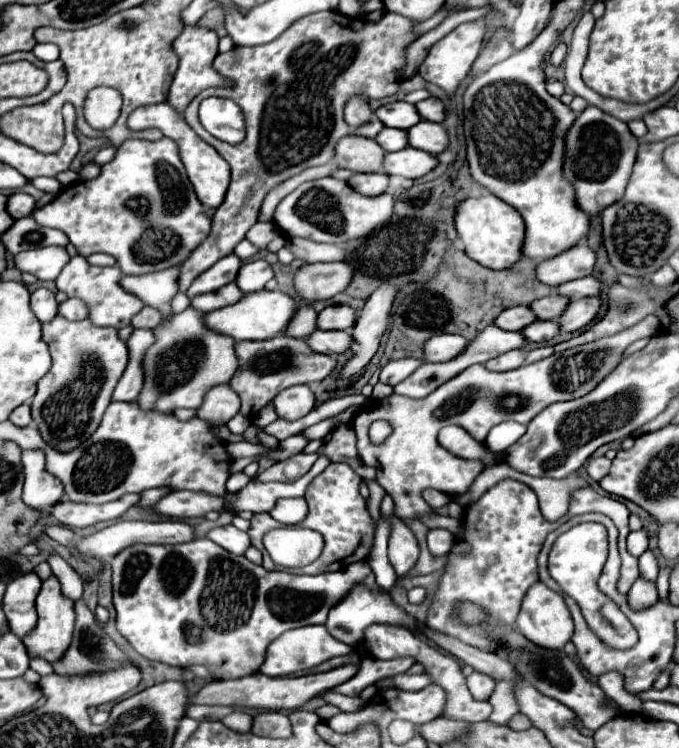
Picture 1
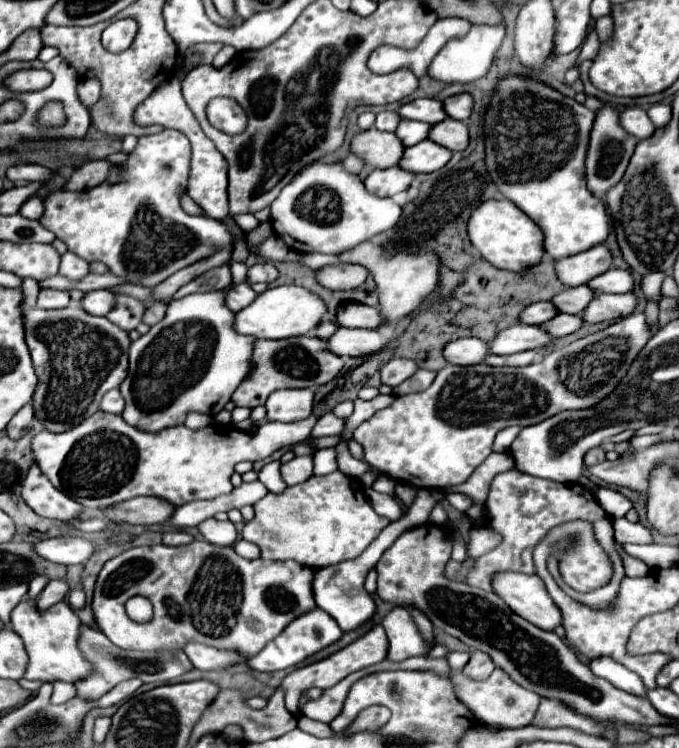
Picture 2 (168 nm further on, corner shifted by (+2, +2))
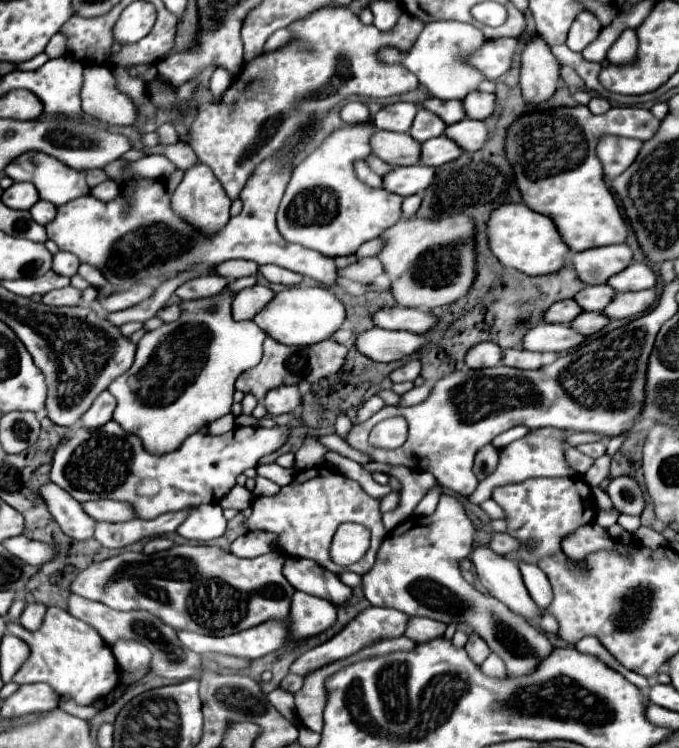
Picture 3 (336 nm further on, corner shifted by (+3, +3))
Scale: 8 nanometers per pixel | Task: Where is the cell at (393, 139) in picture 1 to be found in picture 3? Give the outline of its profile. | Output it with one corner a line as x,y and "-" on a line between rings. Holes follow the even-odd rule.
420,108
418,114
416,114
416,118
414,118
410,136
416,138
418,142
426,142
426,140
430,140
434,136
442,136
444,134
444,128
446,128
446,124
442,122
442,118
438,118
430,110

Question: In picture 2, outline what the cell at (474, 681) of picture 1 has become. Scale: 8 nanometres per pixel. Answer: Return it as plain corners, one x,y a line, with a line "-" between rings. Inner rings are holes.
473,651
471,653
471,659
469,663
463,667
463,673
469,677
469,679
475,679
475,681
485,681
495,669
495,663
489,659
489,655
485,653
477,653

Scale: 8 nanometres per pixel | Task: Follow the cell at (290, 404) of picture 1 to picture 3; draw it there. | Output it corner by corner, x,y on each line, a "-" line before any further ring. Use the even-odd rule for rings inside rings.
278,386
268,390
266,398
264,398
264,406
268,410
268,414
288,414
292,410
296,410
300,406
300,392
296,386

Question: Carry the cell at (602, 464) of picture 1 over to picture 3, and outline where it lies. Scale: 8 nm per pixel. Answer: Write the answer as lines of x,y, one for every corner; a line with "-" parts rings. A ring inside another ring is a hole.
604,440
602,442
590,442
590,444
578,444
576,448
584,454
588,454
590,458
600,458
606,454
606,442

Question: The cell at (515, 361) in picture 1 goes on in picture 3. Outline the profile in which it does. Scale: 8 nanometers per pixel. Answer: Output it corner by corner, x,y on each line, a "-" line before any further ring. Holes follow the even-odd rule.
520,348
506,350
502,364
512,366
512,368
522,368
522,370
540,370
544,366
540,352
530,352
530,350
520,350

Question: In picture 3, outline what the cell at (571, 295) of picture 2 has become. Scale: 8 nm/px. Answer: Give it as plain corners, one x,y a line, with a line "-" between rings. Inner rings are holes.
602,284
602,286
586,286
584,290
580,290
580,294
576,294
576,302
580,302
582,310
594,310
594,312
604,312
604,308
614,300
618,292
608,286
608,284

